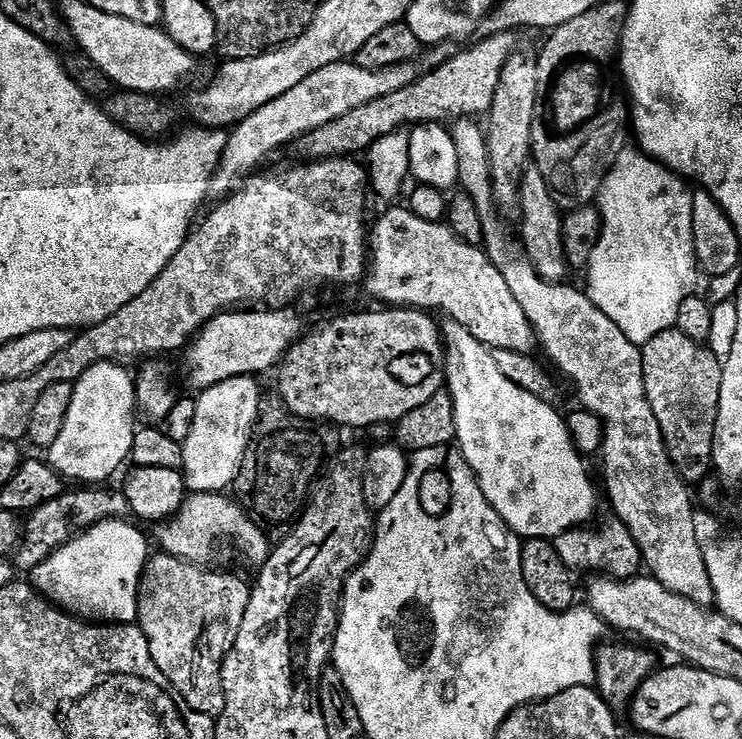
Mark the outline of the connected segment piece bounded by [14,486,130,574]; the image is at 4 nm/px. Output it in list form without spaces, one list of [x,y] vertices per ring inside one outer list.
[[[84,486],[80,492],[65,490],[58,498],[38,506],[35,512],[27,517],[22,528],[22,539],[14,556],[14,564],[24,574],[31,574],[46,558],[53,556],[62,546],[66,546],[80,533],[93,528],[104,520],[123,520],[129,515],[127,498],[123,491],[107,492],[104,486]]]

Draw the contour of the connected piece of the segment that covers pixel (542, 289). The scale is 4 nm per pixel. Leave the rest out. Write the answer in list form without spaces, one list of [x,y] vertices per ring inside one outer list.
[[[472,118],[455,121],[450,131],[454,138],[454,147],[458,150],[458,170],[460,171],[459,187],[470,198],[474,198],[474,206],[478,206],[478,214],[482,214],[484,227],[484,251],[490,262],[506,278],[506,286],[510,286],[510,294],[514,294],[518,306],[522,306],[522,314],[536,331],[539,347],[544,347],[546,355],[556,366],[555,371],[565,376],[576,387],[580,395],[583,411],[593,412],[604,423],[604,484],[608,487],[608,500],[612,503],[615,519],[620,520],[630,530],[634,542],[638,542],[640,559],[650,576],[666,588],[690,602],[705,606],[716,603],[714,586],[710,582],[710,574],[706,572],[706,558],[702,558],[702,546],[698,546],[698,534],[694,534],[694,518],[697,509],[692,508],[692,496],[689,485],[678,474],[668,457],[668,448],[664,445],[662,430],[658,426],[658,418],[654,418],[654,410],[650,410],[650,402],[646,398],[646,386],[642,378],[641,345],[630,342],[598,306],[588,297],[587,291],[571,288],[571,283],[552,284],[538,274],[534,268],[528,251],[515,235],[508,233],[504,225],[505,217],[501,215],[494,198],[492,185],[492,167],[488,153],[488,138],[483,127],[479,128]]]

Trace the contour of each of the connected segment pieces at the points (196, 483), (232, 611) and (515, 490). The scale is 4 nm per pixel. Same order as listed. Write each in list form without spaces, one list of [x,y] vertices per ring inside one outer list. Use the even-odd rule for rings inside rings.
[[[251,376],[226,378],[226,382],[218,382],[214,386],[205,388],[195,397],[194,426],[190,429],[190,438],[186,438],[183,442],[184,466],[182,469],[185,485],[193,493],[223,493],[235,485],[236,475],[240,473],[240,463],[244,460],[248,443],[252,441],[252,430],[256,427],[257,418],[260,417],[262,388],[259,388],[256,383],[257,381]]]
[[[156,554],[144,565],[144,576],[140,579],[140,601],[138,602],[138,626],[150,642],[150,654],[170,678],[174,690],[188,703],[189,708],[207,716],[218,718],[224,712],[224,687],[222,670],[228,651],[238,638],[242,618],[246,618],[246,606],[252,597],[249,581],[236,576],[223,576],[207,567],[180,560],[177,556]]]
[[[445,319],[442,335],[446,390],[454,402],[455,443],[473,468],[492,509],[517,536],[530,540],[552,540],[572,528],[587,525],[596,512],[596,488],[588,477],[585,457],[580,455],[568,433],[567,419],[559,416],[553,405],[534,398],[530,390],[514,386],[514,382],[498,370],[498,362],[492,357],[493,349],[478,342],[466,326]]]

